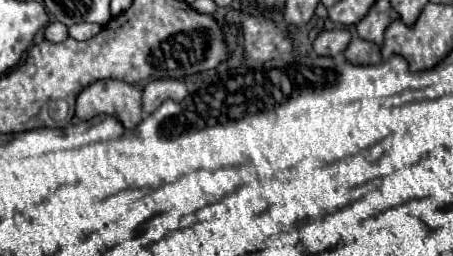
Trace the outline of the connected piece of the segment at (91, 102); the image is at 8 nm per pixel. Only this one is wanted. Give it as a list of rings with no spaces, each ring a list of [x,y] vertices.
[[[107,79],[85,87],[77,97],[75,115],[79,119],[93,119],[95,115],[113,115],[125,129],[133,129],[141,121],[141,91],[135,85]]]

